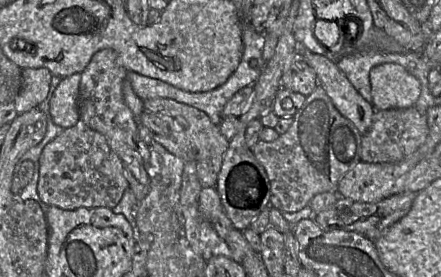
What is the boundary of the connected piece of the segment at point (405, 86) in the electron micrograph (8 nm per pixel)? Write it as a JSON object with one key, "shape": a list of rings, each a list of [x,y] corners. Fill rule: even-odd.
{"shape":[[[387,62],[375,66],[369,78],[375,110],[413,107],[421,93],[419,80],[397,63]]]}

